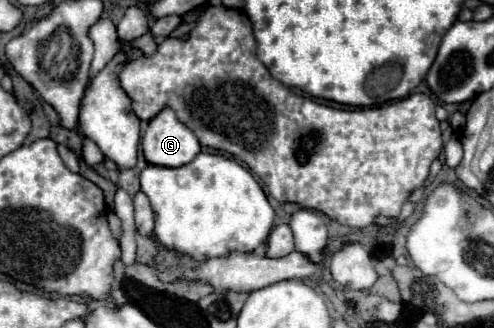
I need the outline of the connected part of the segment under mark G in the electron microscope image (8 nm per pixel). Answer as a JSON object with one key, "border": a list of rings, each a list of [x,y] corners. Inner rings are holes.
{"border":[[[172,109],[160,111],[142,137],[142,153],[150,165],[182,167],[200,153],[194,133],[184,127]]]}

